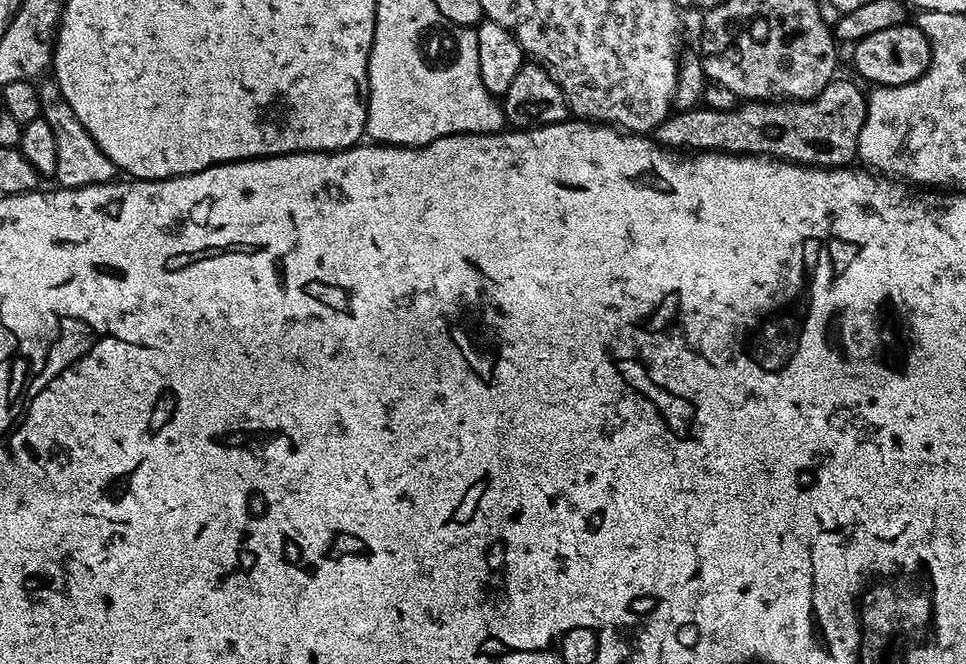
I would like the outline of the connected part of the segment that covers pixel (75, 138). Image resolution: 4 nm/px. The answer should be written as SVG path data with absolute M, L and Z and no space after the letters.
M48 78L39 85L40 116L54 130L54 146L58 146L58 162L56 163L55 183L62 188L81 188L91 184L110 184L117 179L118 169L106 154L90 138L86 126L78 122L74 110L70 110L70 102L60 93L55 79Z

